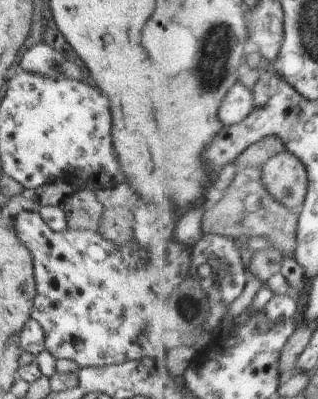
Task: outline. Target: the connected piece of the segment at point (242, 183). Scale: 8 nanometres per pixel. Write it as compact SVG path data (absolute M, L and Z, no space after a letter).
M262 166L238 168L232 187L219 194L208 208L202 219L202 231L204 235L215 234L232 239L241 236L267 238L268 243L285 258L286 255L296 255L300 216L300 211L288 209L270 194L262 181Z

